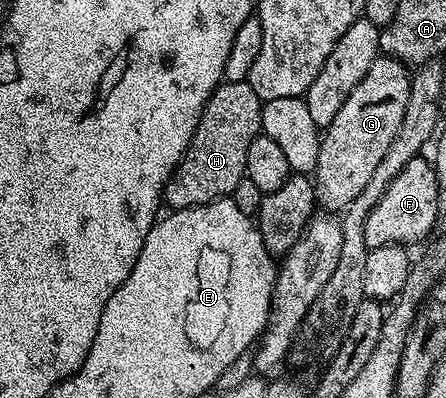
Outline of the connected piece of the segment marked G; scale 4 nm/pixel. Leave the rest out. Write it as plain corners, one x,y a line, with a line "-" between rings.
384,53
378,55
377,60
371,65
371,69
367,69
363,81
359,81
359,85
355,85
355,89
351,89
347,101
343,101
343,109
339,109
335,121
331,121
331,125
324,128
315,172
315,199
320,206
321,203
325,206
322,208
326,212
343,212
366,188
367,181
379,166
379,161
386,156
391,141
395,140
395,135
403,122
403,115
407,113
410,78
411,71
406,64
400,63
397,59

